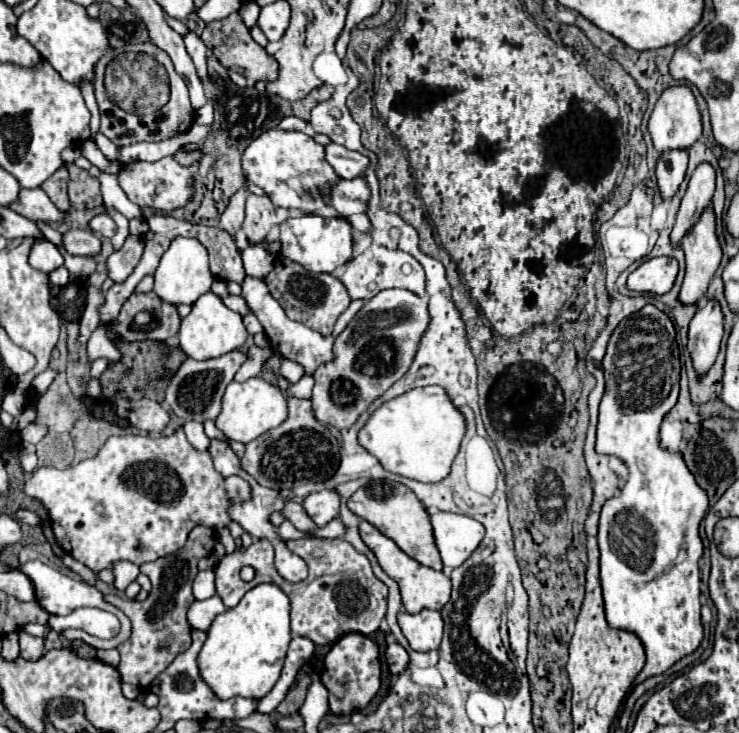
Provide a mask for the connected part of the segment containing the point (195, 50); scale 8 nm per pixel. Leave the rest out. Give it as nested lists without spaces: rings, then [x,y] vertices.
[[[192,29],[184,35],[184,43],[186,43],[188,55],[192,57],[196,69],[198,69],[198,77],[206,79],[208,77],[208,73],[206,73],[206,45],[202,43],[202,39]]]

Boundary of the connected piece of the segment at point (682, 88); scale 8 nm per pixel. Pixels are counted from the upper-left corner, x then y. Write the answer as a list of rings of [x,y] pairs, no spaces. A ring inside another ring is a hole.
[[[674,85],[668,87],[660,99],[654,105],[654,111],[648,121],[648,131],[652,135],[652,143],[656,151],[668,151],[668,149],[688,149],[694,141],[702,135],[702,115],[696,103],[696,97],[688,85]]]

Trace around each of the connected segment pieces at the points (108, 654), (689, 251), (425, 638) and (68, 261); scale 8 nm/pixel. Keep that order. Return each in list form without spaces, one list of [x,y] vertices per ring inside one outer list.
[[[108,649],[108,650],[97,650],[96,657],[100,659],[100,661],[104,661],[104,663],[108,663],[108,665],[118,665],[118,661],[120,661],[120,655],[118,655],[118,650]]]
[[[712,205],[704,209],[704,217],[700,217],[700,221],[696,221],[696,225],[692,225],[692,229],[684,235],[682,247],[686,253],[686,277],[678,299],[682,303],[696,303],[704,297],[708,283],[722,259]]]
[[[422,609],[420,613],[408,613],[408,611],[400,611],[398,613],[398,623],[402,633],[406,635],[406,639],[410,641],[410,647],[416,651],[430,651],[430,649],[438,649],[440,641],[442,641],[442,615],[440,611],[432,611],[432,609]]]
[[[60,249],[60,253],[64,255],[64,265],[73,278],[86,280],[95,272],[97,263],[92,258],[68,257],[64,249]]]

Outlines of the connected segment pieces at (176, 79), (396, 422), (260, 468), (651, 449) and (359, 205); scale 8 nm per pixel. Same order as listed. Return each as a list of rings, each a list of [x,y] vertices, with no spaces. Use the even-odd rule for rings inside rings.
[[[142,43],[142,45],[132,45],[132,49],[140,49],[142,53],[152,53],[152,57],[156,57],[156,61],[160,61],[170,77],[170,85],[172,85],[172,93],[170,93],[170,101],[168,105],[164,105],[160,111],[148,115],[148,117],[136,117],[134,113],[124,113],[120,107],[112,105],[112,101],[108,101],[108,95],[104,93],[104,83],[102,83],[102,67],[96,71],[96,101],[100,107],[100,131],[114,143],[114,145],[132,145],[132,143],[140,143],[140,141],[164,141],[170,137],[176,137],[180,133],[186,133],[192,123],[194,123],[194,109],[190,107],[188,101],[188,87],[182,81],[182,77],[174,71],[174,65],[170,61],[170,57],[156,45],[152,43]]]
[[[428,385],[416,387],[378,407],[360,429],[358,441],[384,465],[384,469],[422,483],[438,483],[448,477],[464,433],[466,419],[460,409],[452,405],[448,393],[438,385]]]
[[[288,397],[288,419],[250,441],[242,457],[242,469],[246,469],[260,485],[280,491],[306,483],[322,483],[336,473],[338,463],[340,453],[336,437],[332,437],[328,427],[316,421],[312,399],[298,397]]]
[[[644,305],[638,313],[630,315],[628,319],[624,319],[612,333],[610,341],[608,341],[608,351],[606,357],[602,359],[602,367],[604,367],[604,375],[606,375],[606,393],[602,397],[600,403],[600,417],[598,417],[598,435],[596,435],[596,453],[606,453],[606,455],[616,455],[620,457],[626,465],[628,465],[628,481],[622,487],[620,497],[612,497],[604,503],[602,507],[602,515],[600,515],[600,527],[598,527],[598,545],[600,545],[600,579],[602,579],[602,591],[604,591],[604,609],[606,609],[606,619],[612,627],[616,629],[626,629],[632,631],[640,637],[640,641],[644,643],[646,649],[646,667],[638,673],[636,683],[642,683],[644,679],[652,677],[652,675],[660,675],[664,673],[668,667],[672,667],[676,661],[680,661],[684,655],[692,653],[702,637],[702,621],[700,621],[700,569],[698,569],[698,561],[704,553],[702,547],[702,539],[698,533],[700,521],[704,519],[706,511],[708,511],[708,495],[704,493],[704,489],[700,489],[700,485],[696,485],[696,477],[692,477],[688,465],[684,465],[684,457],[680,457],[680,453],[670,453],[668,449],[664,449],[660,445],[660,423],[664,419],[664,415],[676,405],[678,401],[678,391],[680,391],[680,351],[678,351],[678,343],[676,343],[676,327],[674,321],[660,311],[654,305]]]
[[[352,179],[352,181],[340,181],[330,195],[330,205],[338,211],[342,217],[350,217],[356,213],[366,213],[370,201],[370,189],[364,179]]]

